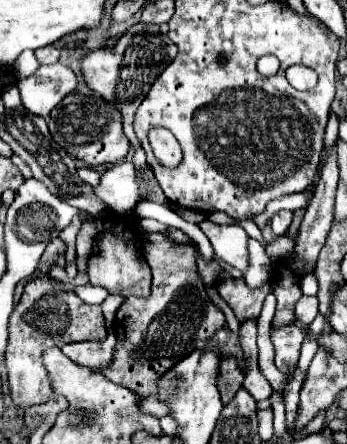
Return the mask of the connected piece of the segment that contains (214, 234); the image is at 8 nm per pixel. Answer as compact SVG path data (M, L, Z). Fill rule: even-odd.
M202 220L202 222L198 222L198 226L210 238L218 260L232 264L240 272L244 272L248 268L248 250L246 250L248 234L244 232L244 228L240 228L238 224L220 226L210 220Z

